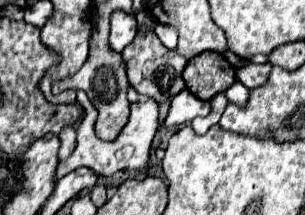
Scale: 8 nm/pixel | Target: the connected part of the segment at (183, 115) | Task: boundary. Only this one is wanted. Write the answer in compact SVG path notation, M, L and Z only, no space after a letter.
M187 87L175 95L171 99L171 107L169 107L169 113L167 113L167 119L165 119L165 127L175 127L175 125L183 125L183 123L191 123L195 117L205 117L209 115L211 111L211 105L209 101L203 101L203 99L197 99Z

